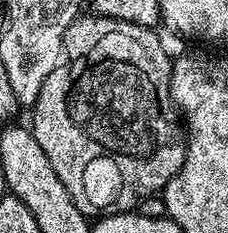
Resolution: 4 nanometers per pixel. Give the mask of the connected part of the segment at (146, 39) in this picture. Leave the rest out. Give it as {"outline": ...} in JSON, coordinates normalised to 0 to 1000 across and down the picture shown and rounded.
{"outline":[[[342,69],[294,120],[289,150],[276,155],[268,258],[237,305],[206,326],[162,438],[136,459],[136,485],[145,485],[136,554],[154,601],[171,601],[171,635],[189,635],[189,652],[206,652],[206,687],[224,687],[224,721],[241,721],[241,755],[259,755],[259,773],[276,773],[276,807],[294,807],[294,824],[311,824],[311,858],[329,858],[338,888],[377,927],[544,918],[579,906],[618,854],[702,837],[719,820],[724,794],[785,738],[785,721],[803,721],[820,558],[785,502],[785,476],[772,446],[759,442],[759,416],[741,391],[759,275],[750,232],[706,202],[706,163],[684,146],[693,133],[649,112],[544,94],[518,77],[386,73]]]}

